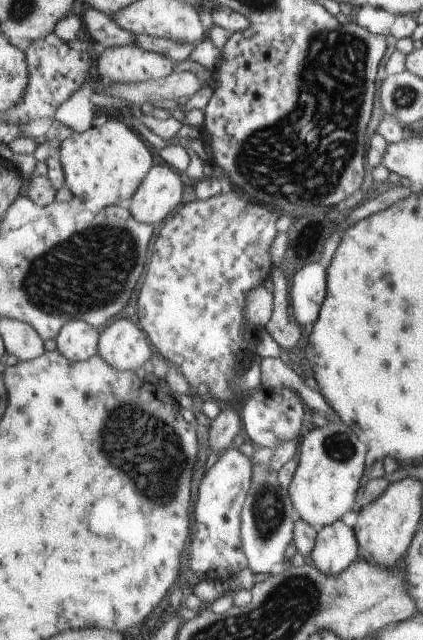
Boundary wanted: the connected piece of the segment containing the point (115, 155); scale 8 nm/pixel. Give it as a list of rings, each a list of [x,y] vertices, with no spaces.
[[[109,120],[100,128],[92,127],[86,132],[73,132],[69,137],[62,138],[60,145],[60,160],[65,172],[65,184],[74,197],[80,198],[94,208],[104,209],[118,206],[121,202],[132,200],[135,192],[142,187],[143,180],[147,179],[153,169],[153,154],[147,148],[147,144],[139,138],[125,122],[120,120]]]

